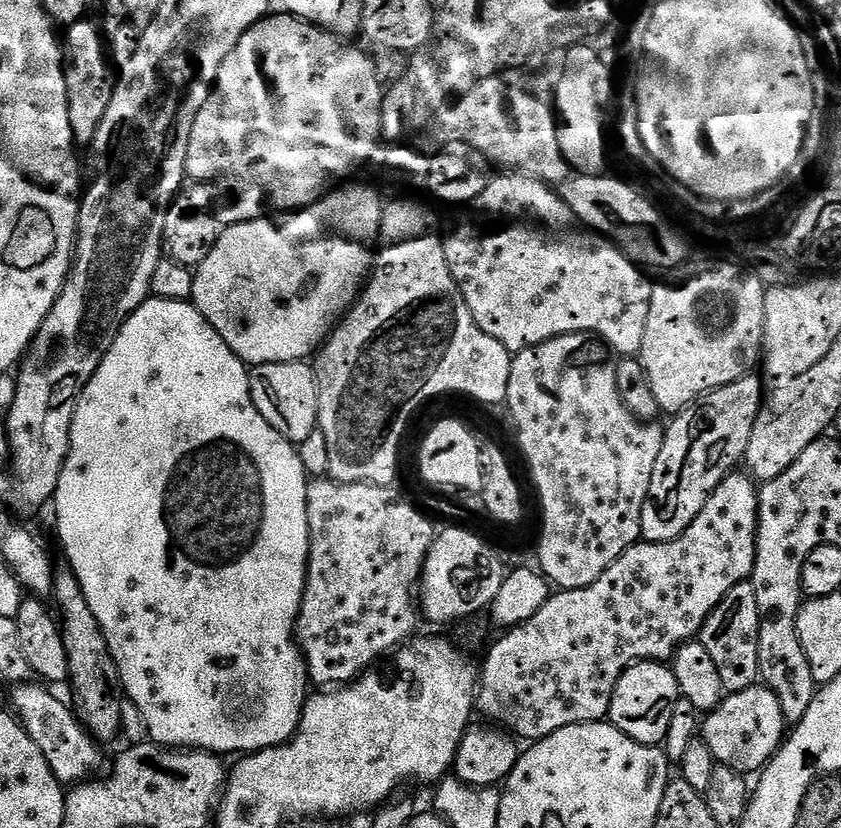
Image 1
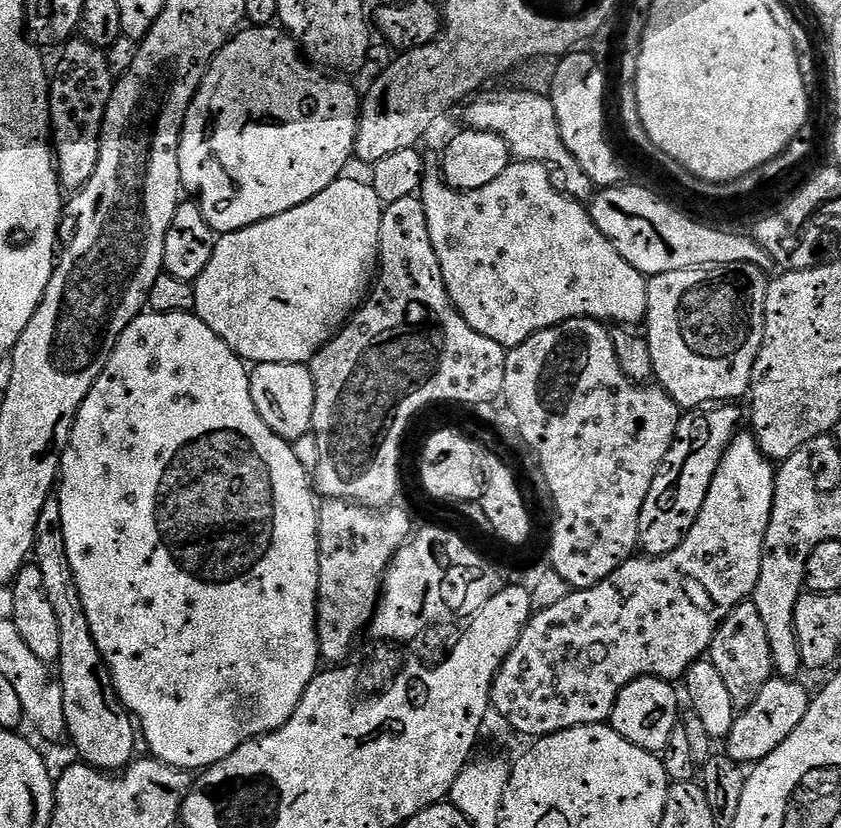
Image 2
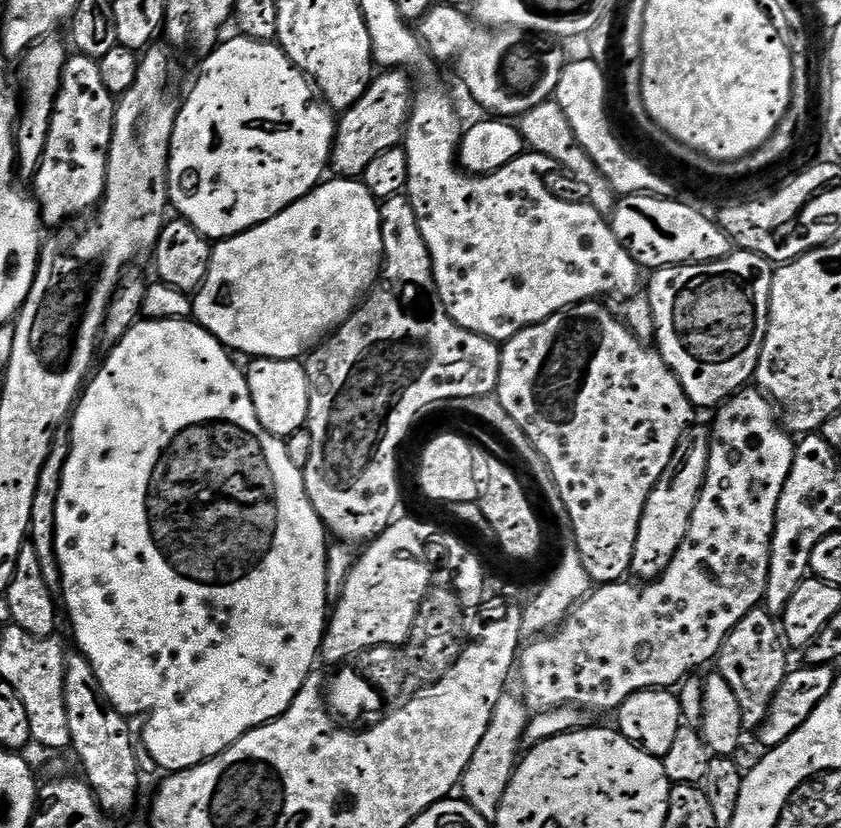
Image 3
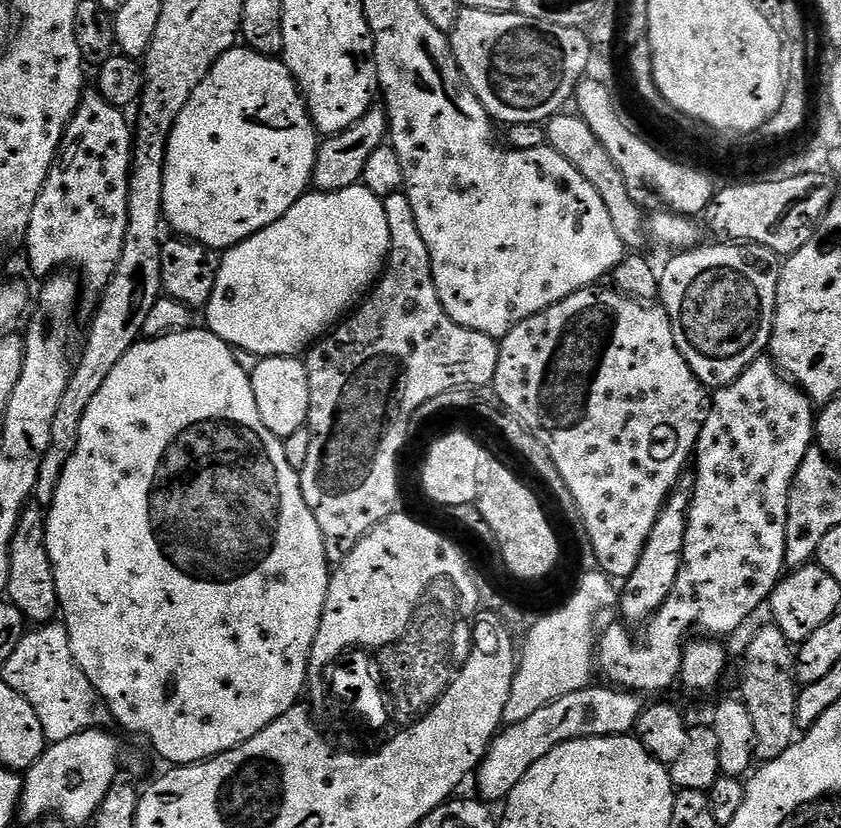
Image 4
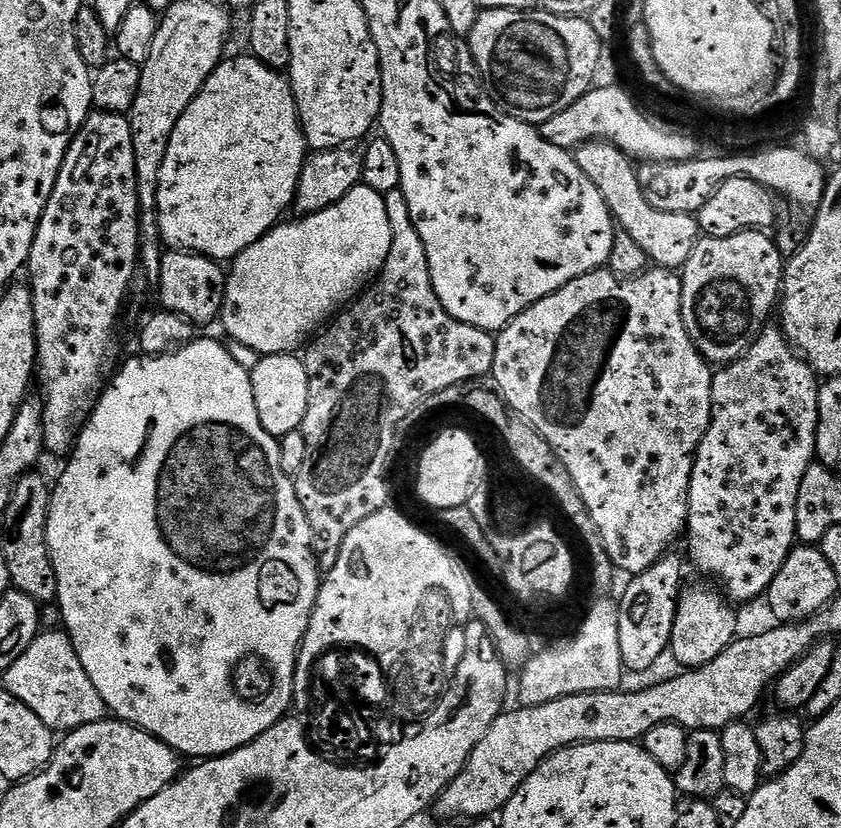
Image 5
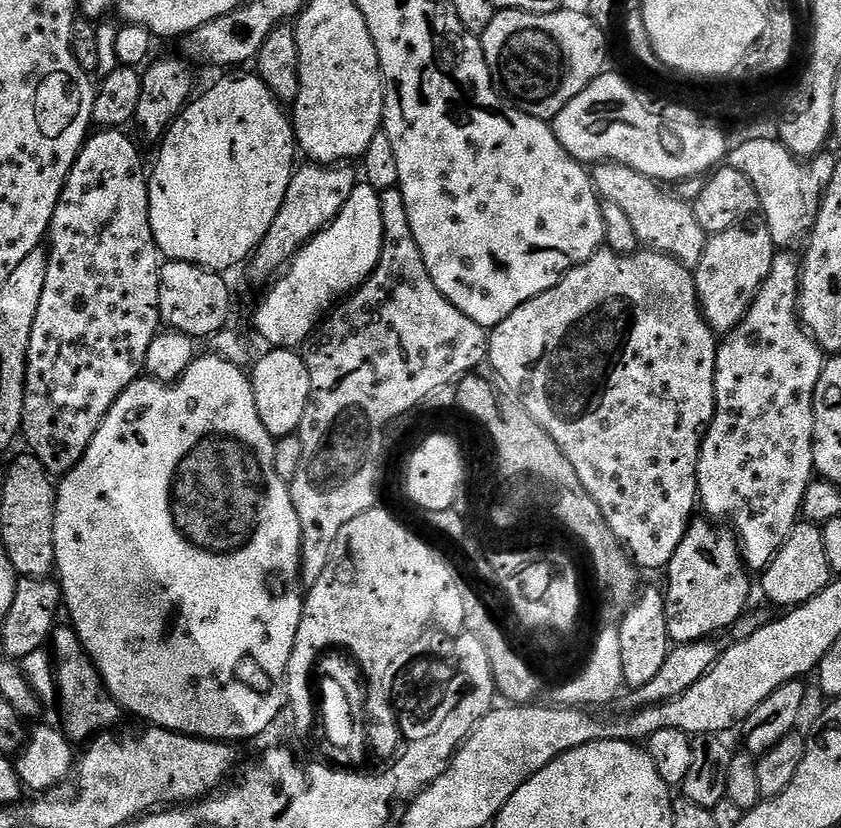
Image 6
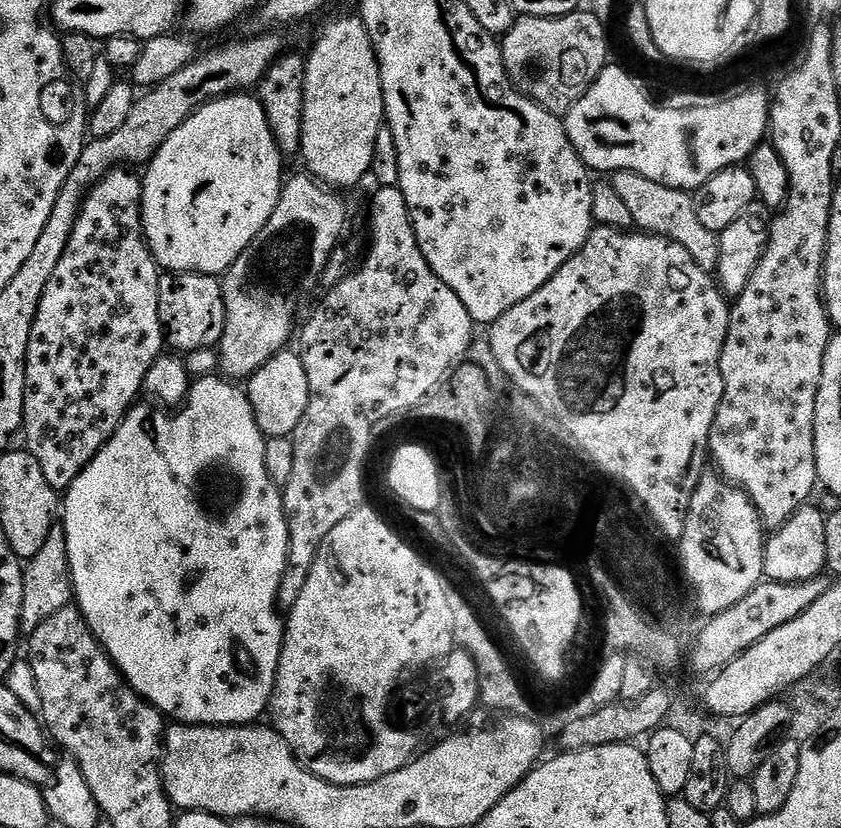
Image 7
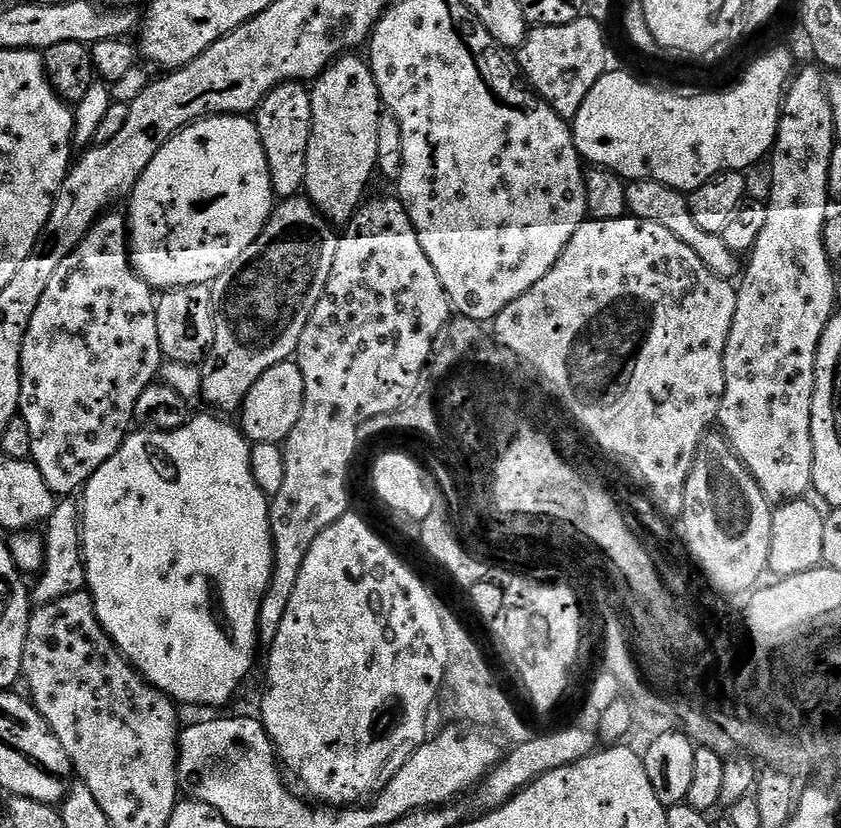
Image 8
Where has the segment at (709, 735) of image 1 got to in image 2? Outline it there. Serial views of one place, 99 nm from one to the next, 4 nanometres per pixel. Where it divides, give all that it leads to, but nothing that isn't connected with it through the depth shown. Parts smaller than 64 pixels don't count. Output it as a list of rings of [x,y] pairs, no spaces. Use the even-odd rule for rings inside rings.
[[[773,678],[766,682],[766,686],[762,686],[758,698],[754,698],[754,702],[737,715],[730,730],[726,741],[726,754],[729,758],[737,760],[741,766],[747,765],[747,760],[765,760],[771,752],[778,750],[778,746],[782,746],[782,742],[786,742],[790,734],[794,734],[798,722],[806,718],[810,703],[810,695],[800,682],[796,678]]]

